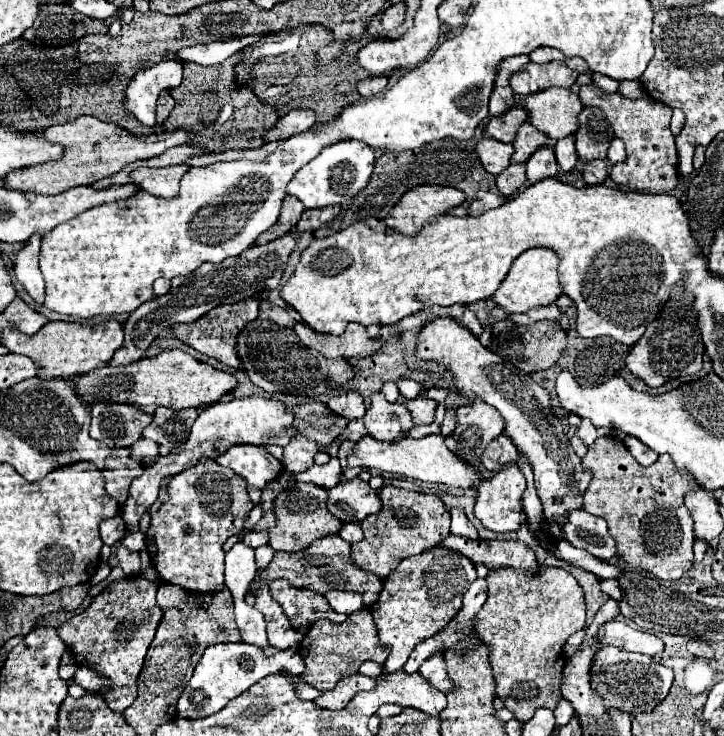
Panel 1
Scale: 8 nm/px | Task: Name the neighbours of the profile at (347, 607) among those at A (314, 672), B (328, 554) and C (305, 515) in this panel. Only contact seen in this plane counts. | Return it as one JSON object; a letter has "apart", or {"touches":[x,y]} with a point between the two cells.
{"A":{"touches":[356,611]},"B":{"touches":[349,591]},"C":"apart"}

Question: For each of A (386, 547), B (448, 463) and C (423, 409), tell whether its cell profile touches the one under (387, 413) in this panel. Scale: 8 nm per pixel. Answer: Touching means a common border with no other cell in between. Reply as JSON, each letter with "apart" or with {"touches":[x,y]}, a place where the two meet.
{"A":"apart","B":{"touches":[386,441]},"C":{"touches":[409,413]}}

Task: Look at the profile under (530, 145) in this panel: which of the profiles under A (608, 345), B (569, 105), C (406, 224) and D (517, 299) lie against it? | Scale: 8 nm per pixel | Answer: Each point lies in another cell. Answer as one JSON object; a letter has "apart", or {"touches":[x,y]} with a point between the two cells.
{"A":"apart","B":{"touches":[541,131]},"C":"apart","D":"apart"}

